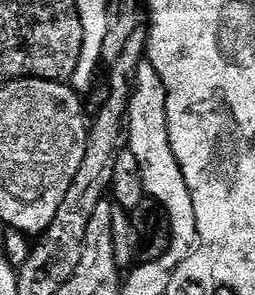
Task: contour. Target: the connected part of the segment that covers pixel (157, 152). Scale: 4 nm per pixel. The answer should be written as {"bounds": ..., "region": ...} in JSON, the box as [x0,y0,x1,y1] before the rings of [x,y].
{"bounds":[127,69,197,240],"region":[[[152,69],[138,70],[135,76],[133,97],[129,101],[127,120],[127,150],[135,153],[139,161],[139,171],[143,173],[143,185],[148,198],[161,203],[169,215],[174,240],[193,239],[197,234],[195,225],[195,205],[187,189],[187,181],[179,169],[179,161],[171,149],[169,122],[165,112],[165,86]]]}

